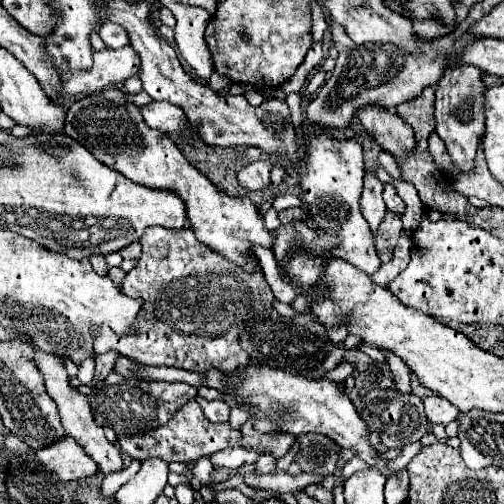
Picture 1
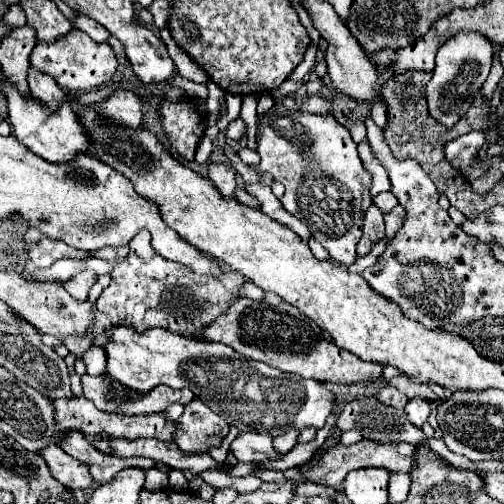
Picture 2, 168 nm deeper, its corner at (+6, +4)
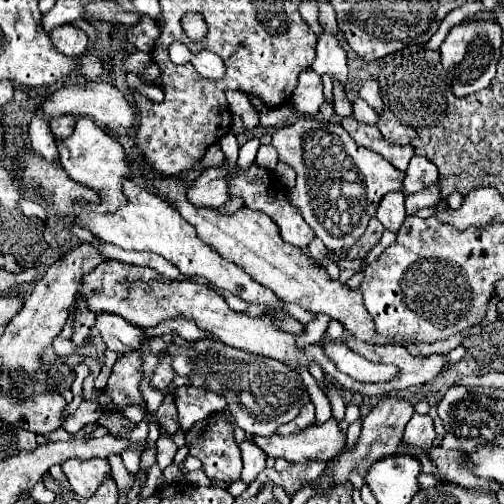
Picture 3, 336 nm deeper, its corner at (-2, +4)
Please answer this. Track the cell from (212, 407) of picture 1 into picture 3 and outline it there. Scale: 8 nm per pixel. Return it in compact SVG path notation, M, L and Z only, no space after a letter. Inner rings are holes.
M214 413L208 419L204 419L204 423L196 423L196 427L192 427L190 433L186 433L186 445L190 447L190 455L202 461L202 469L210 479L224 479L226 483L234 483L240 479L240 471L242 471L240 449L234 441L232 425L224 415Z

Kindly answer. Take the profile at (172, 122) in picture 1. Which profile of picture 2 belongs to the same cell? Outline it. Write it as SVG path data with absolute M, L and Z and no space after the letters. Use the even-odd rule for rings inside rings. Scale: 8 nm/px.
M120 89L114 95L110 95L106 101L94 103L94 107L104 115L112 117L116 123L124 123L128 127L140 127L144 121L144 111L142 111L142 101L140 95Z

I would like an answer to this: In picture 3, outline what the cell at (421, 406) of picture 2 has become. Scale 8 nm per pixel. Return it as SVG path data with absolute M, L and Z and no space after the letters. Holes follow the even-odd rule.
M414 413L412 419L408 421L406 429L404 429L402 443L408 445L408 447L418 447L422 451L428 451L432 447L434 437L436 437L436 431L434 431L432 417Z

